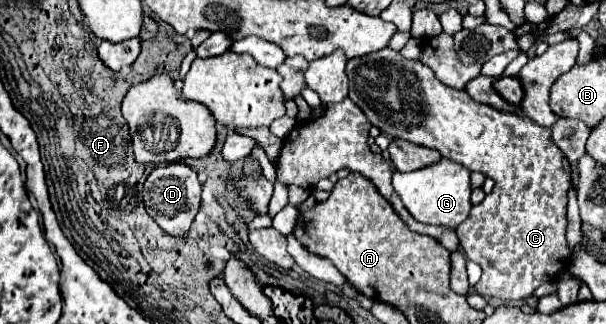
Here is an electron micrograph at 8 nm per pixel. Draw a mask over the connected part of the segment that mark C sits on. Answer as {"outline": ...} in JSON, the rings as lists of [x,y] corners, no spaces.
{"outline":[[[380,49],[368,57],[348,61],[346,73],[350,77],[350,99],[364,111],[366,119],[382,133],[404,139],[414,145],[436,149],[440,155],[464,165],[470,171],[480,171],[494,181],[494,191],[484,201],[472,207],[468,219],[458,225],[456,235],[466,257],[482,267],[482,277],[476,291],[482,297],[498,299],[526,299],[536,287],[558,279],[570,261],[566,241],[566,205],[570,191],[570,173],[564,169],[562,153],[550,137],[550,129],[540,127],[518,113],[504,113],[490,105],[476,103],[466,91],[446,87],[436,79],[430,67],[420,61],[404,59],[398,51]]]}

